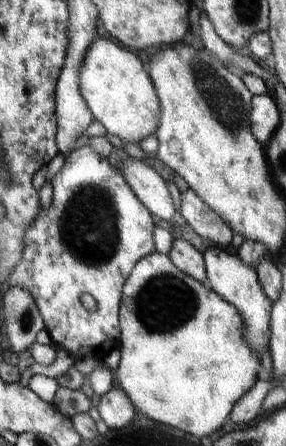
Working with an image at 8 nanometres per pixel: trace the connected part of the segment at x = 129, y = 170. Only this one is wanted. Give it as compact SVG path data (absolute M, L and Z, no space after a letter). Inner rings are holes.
M132 158L122 163L124 179L149 212L161 220L171 220L175 216L176 206L168 191L167 181L145 160Z

